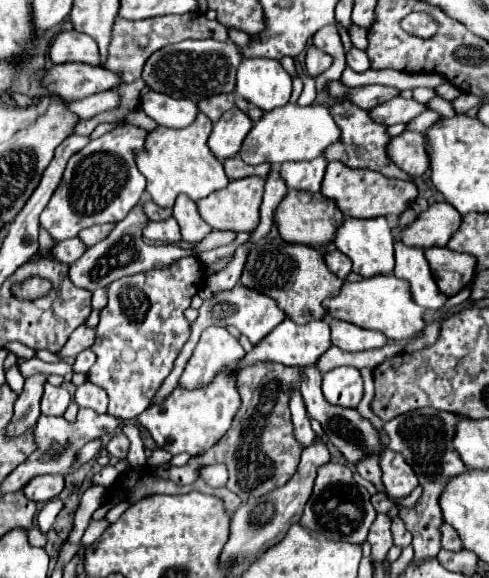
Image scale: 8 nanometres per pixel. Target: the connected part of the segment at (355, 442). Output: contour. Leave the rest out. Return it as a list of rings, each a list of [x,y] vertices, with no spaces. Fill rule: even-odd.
[[[306,365],[302,367],[302,375],[300,375],[300,393],[306,405],[306,411],[312,419],[316,419],[324,433],[328,435],[330,443],[348,459],[348,463],[356,463],[360,461],[360,457],[364,457],[364,453],[372,453],[372,451],[380,451],[380,441],[378,441],[378,433],[376,429],[370,425],[370,421],[366,421],[356,409],[346,409],[346,407],[338,407],[338,405],[330,405],[322,391],[320,391],[320,383],[322,383],[322,373],[316,365]]]

